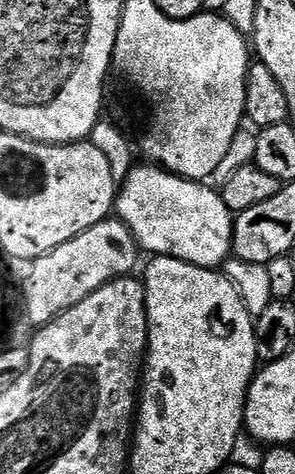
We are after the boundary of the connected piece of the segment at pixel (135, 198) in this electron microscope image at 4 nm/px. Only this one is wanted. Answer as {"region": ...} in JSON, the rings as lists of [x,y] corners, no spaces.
{"region":[[[143,163],[137,169],[132,169],[128,173],[128,178],[123,178],[122,184],[118,189],[118,196],[114,206],[115,212],[118,214],[119,220],[123,221],[128,226],[128,230],[132,232],[133,237],[136,238],[136,244],[145,254],[155,255],[157,257],[173,257],[179,261],[185,261],[191,265],[197,265],[203,269],[216,269],[223,266],[224,262],[229,260],[232,253],[232,222],[234,214],[229,211],[224,202],[223,196],[219,192],[216,193],[211,189],[211,184],[201,183],[200,181],[190,181],[187,177],[178,177],[175,173],[168,173],[166,170],[159,168],[151,163]]]}

